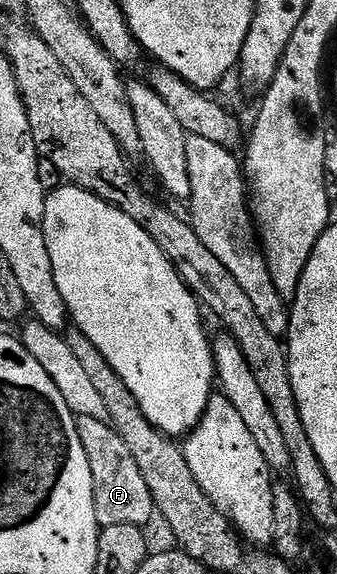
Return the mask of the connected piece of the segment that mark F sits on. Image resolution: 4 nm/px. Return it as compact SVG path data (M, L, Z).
M83 417L78 423L78 438L86 450L90 462L90 474L94 478L94 514L101 522L140 522L144 512L148 516L157 515L156 504L152 501L150 486L134 462L134 454L122 442L122 438L108 420L95 420L94 417Z

